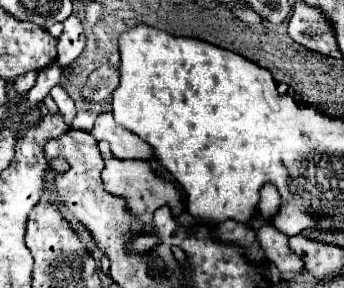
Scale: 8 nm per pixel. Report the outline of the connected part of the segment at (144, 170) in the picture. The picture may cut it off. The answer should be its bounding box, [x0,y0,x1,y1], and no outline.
[99,142,185,226]

